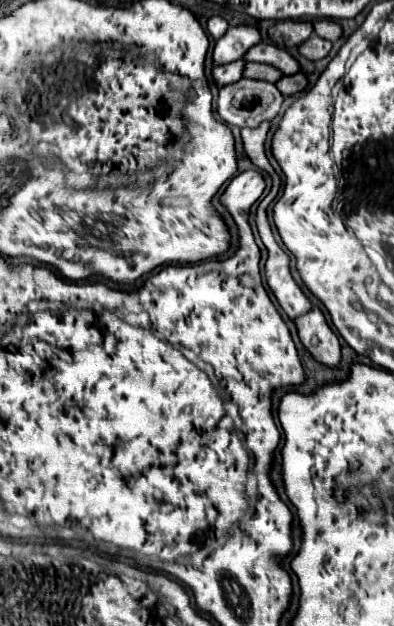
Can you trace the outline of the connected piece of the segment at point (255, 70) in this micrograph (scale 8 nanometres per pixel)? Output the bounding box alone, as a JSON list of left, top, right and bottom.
[244,62,284,82]

